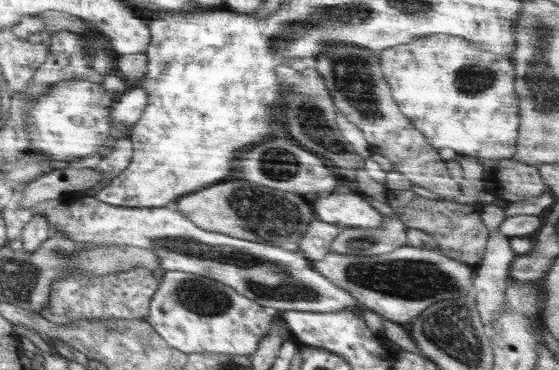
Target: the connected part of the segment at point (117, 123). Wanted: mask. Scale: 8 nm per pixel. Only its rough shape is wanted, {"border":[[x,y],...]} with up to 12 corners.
{"border":[[140,86],[111,104],[115,127],[132,128],[147,107],[149,94]]}

